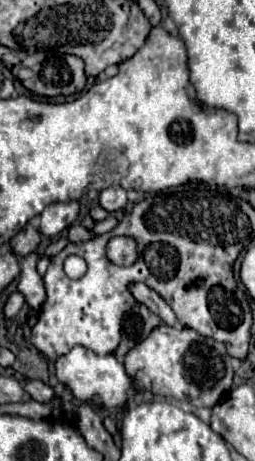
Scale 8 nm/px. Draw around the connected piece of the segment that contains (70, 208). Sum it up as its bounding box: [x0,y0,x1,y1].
[41,201,79,237]

